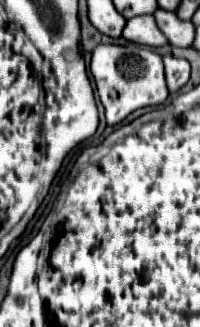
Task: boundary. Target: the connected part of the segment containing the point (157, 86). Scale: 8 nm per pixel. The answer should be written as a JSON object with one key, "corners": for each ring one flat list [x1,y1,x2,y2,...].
{"corners":[[97,45,91,57,91,73,97,85,99,99,105,107,107,125,121,123,127,115,141,107,153,107,165,103,169,91,163,75,161,55,153,49,143,49,141,45]]}

